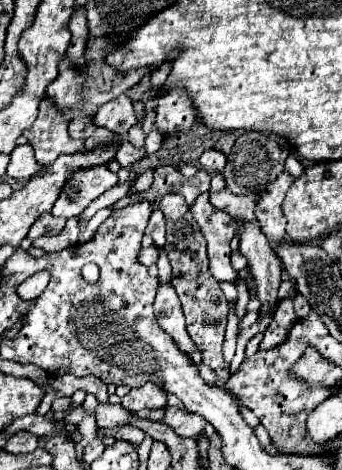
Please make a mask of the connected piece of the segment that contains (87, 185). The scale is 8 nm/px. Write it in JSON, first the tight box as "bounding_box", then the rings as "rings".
{"bounding_box":[53,166,117,218],"rings":[[[95,166],[91,170],[79,170],[71,174],[67,186],[63,186],[55,206],[53,216],[71,218],[79,216],[97,196],[117,184],[117,174],[113,174],[107,166]]]}

